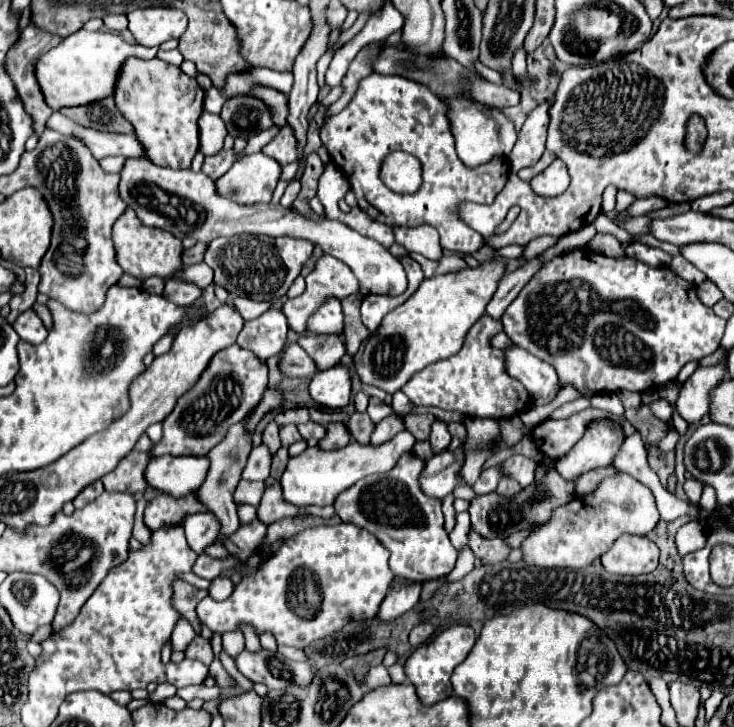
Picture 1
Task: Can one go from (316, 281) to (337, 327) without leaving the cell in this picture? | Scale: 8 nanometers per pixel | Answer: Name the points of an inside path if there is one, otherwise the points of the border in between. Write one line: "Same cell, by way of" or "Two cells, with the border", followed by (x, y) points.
Two cells, with the border (308, 333), (307, 324), (310, 322), (311, 318), (321, 309), (321, 306), (323, 306), (323, 304), (327, 302), (328, 299), (331, 298), (341, 300)

